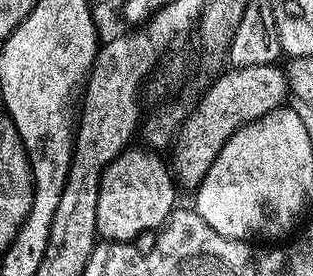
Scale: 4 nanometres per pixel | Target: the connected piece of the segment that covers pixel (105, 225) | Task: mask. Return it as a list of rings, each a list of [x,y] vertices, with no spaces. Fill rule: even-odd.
[[[149,147],[142,148],[122,150],[103,171],[99,183],[97,232],[104,240],[114,243],[136,242],[140,233],[145,233],[148,229],[160,230],[178,204],[179,189],[166,158],[164,161],[160,152]]]

